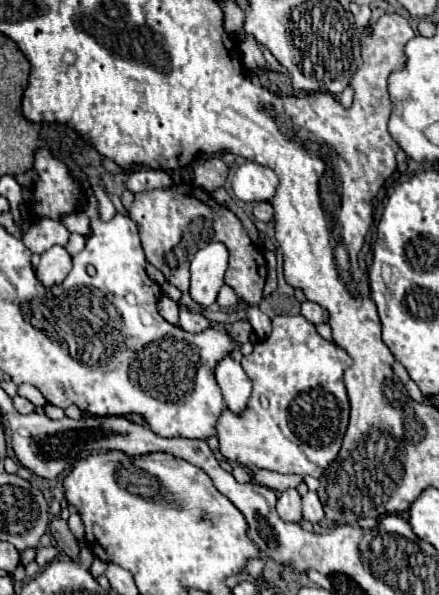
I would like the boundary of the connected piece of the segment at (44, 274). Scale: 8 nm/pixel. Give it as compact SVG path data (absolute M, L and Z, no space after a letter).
M52 246L50 250L46 250L42 254L36 276L44 286L56 286L56 284L62 284L62 280L70 272L70 268L72 268L70 266L70 254L66 252L66 248Z

